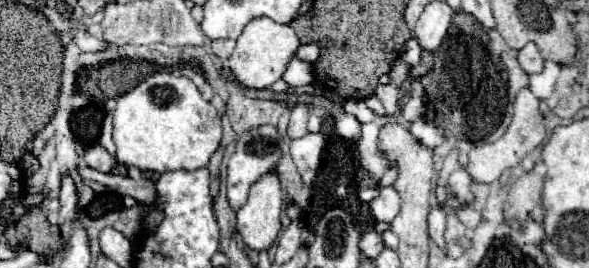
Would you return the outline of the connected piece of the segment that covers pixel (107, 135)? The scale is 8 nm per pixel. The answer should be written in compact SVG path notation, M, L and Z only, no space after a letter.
M107 111L107 117L103 121L103 129L101 129L101 139L99 143L115 157L115 143L113 143L113 111Z

